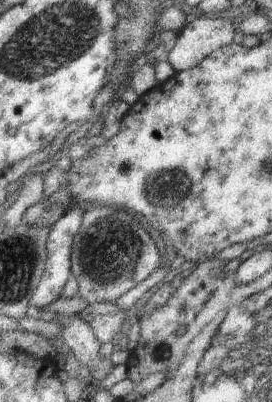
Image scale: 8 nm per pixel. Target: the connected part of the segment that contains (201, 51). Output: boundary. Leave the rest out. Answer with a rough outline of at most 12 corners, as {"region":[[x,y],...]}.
{"region":[[193,16],[168,61],[192,69],[234,44],[231,19]]}

